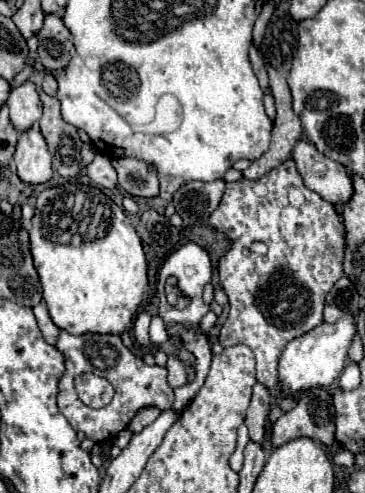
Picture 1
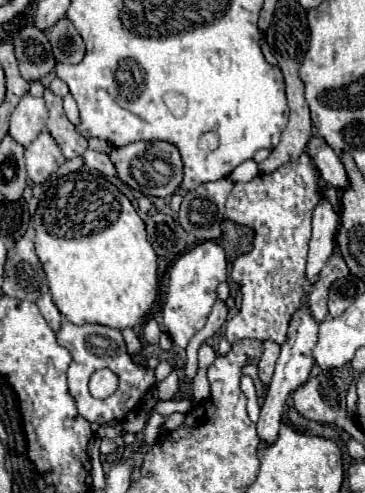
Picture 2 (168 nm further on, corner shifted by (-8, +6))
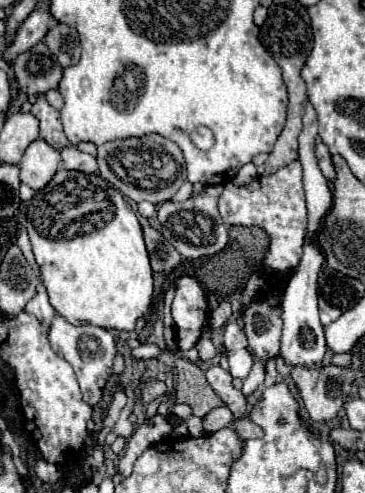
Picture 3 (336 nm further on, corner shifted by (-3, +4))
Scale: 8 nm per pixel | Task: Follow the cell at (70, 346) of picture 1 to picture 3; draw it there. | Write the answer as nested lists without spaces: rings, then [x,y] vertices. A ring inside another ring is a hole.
[[[57,315],[49,327],[49,343],[51,343],[53,351],[57,355],[61,355],[73,367],[81,393],[83,393],[83,399],[89,405],[95,405],[101,399],[105,381],[111,377],[111,365],[113,365],[113,357],[115,357],[113,335],[103,327],[95,327],[89,323],[73,325],[73,323],[67,323],[61,315]]]

